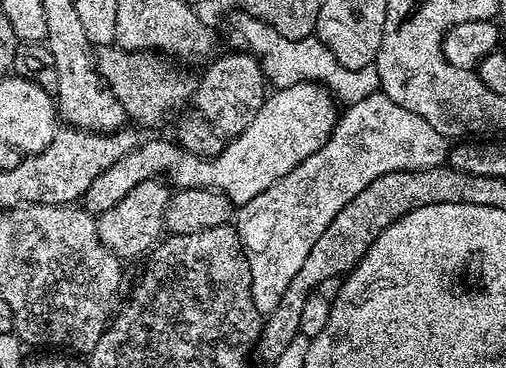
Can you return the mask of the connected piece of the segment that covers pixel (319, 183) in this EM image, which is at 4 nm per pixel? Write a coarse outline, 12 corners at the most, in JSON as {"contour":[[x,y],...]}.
{"contour":[[375,92],[239,206],[262,315],[330,219],[378,175],[449,160],[422,115]]}

